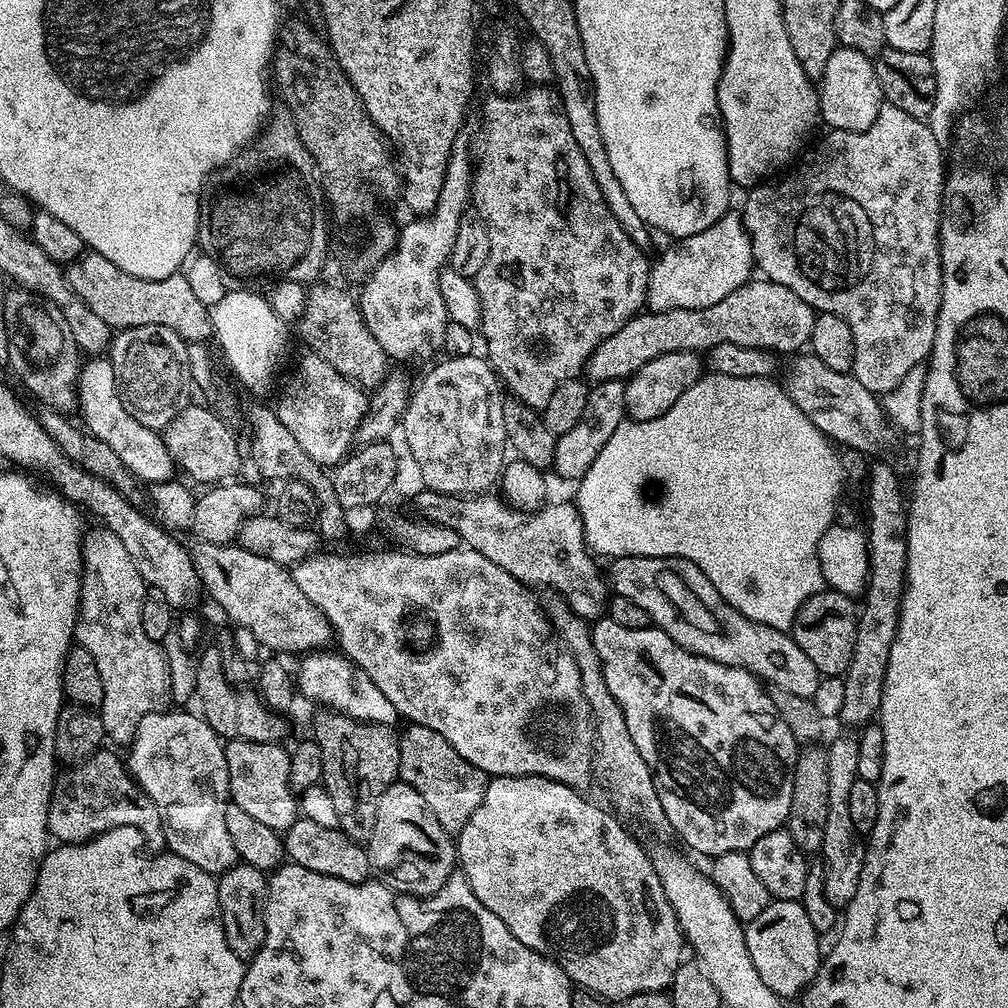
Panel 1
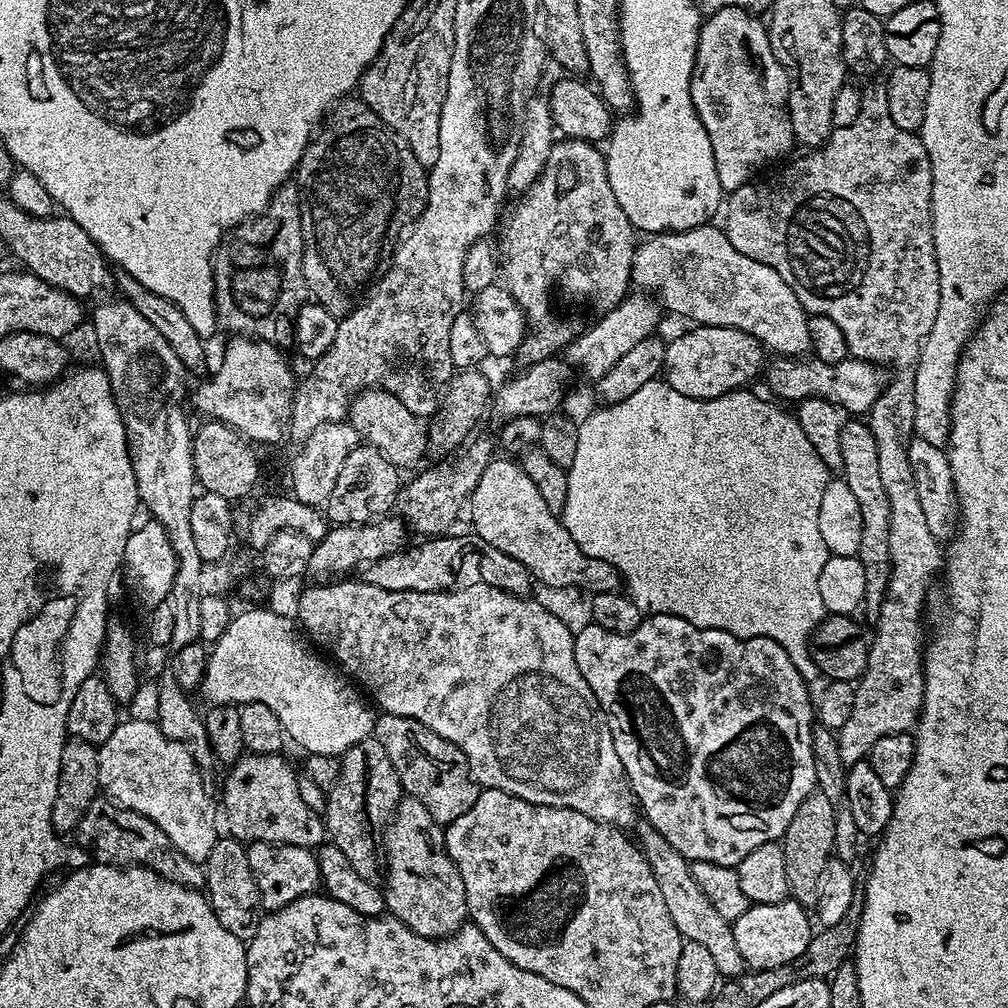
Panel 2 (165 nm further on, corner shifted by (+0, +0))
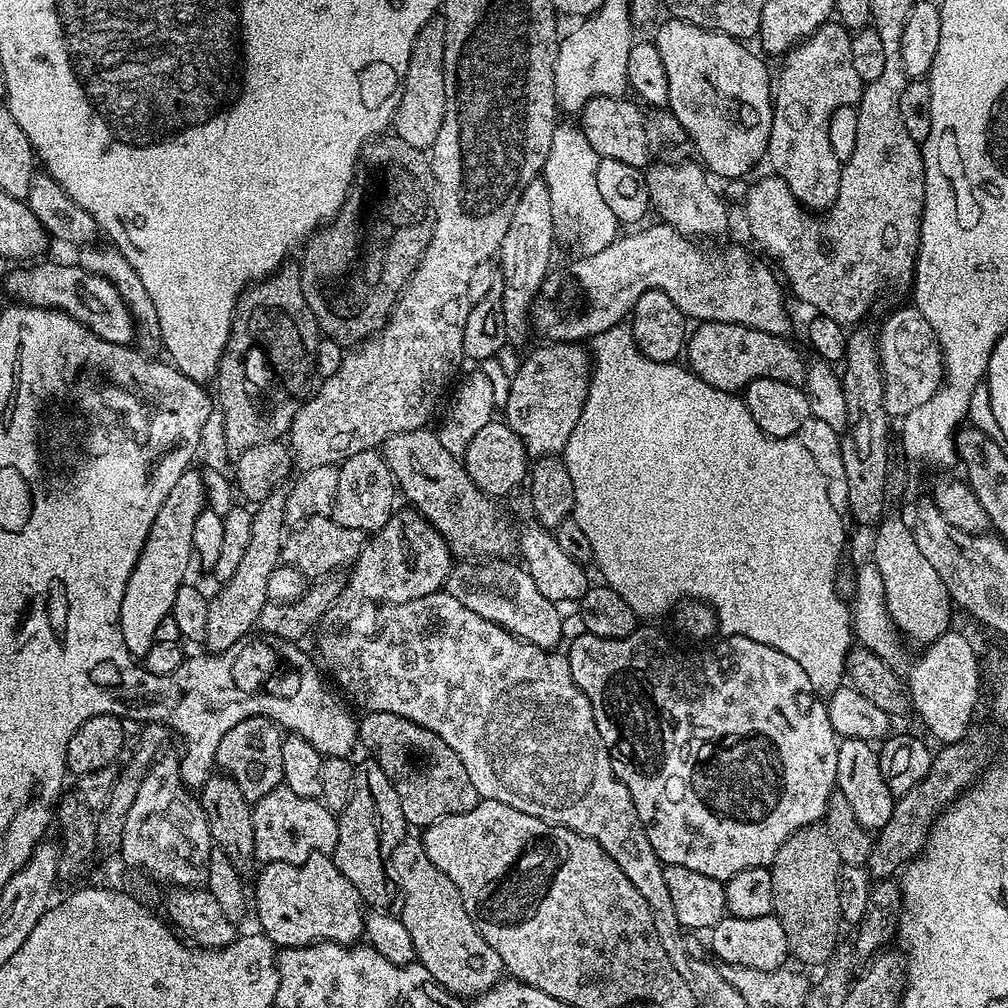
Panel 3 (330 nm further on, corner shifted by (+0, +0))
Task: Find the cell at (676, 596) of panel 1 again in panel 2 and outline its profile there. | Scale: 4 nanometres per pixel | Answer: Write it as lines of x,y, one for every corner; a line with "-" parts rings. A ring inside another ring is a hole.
492,458
474,486
468,504
475,535
495,549
510,554
526,566
533,579
548,586
576,586
596,595
617,591
622,584
620,572
610,562
590,558
572,539
563,519
548,509
538,486
530,482
515,459

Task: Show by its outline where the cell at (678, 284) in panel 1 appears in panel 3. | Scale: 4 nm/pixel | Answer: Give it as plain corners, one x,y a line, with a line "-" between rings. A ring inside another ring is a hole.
548,342
545,348
536,348
520,364
517,372
511,373
509,382
509,400
502,408
506,422
522,438
529,457
554,456
563,453
568,444
570,434
574,434
574,426
578,426
578,418
584,409
588,397
588,381
592,379
593,361
590,352
580,342

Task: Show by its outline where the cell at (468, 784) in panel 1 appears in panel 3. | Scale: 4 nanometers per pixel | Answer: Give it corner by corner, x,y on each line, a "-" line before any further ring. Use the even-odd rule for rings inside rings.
364,712
358,720
358,740
361,745
373,748
374,758
386,770
386,778
398,790
398,802
402,802
402,814
405,825
412,824
417,830
423,830
429,824
438,822
447,816
462,814
466,810
474,810
482,797
478,790
474,790
474,782
470,782
470,774
466,774
466,766
462,766
462,758
438,738
426,726
418,726
418,722
410,722
410,718
402,718
398,714
386,714
385,712

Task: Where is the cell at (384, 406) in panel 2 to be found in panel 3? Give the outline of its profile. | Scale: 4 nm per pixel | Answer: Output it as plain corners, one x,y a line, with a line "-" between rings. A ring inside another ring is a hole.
427,427
409,432
399,432
386,438
382,445
384,461
392,471
392,478
401,497
409,500
411,507
427,518
434,527
444,536
448,549
456,558
508,558
517,547
518,540
512,536
512,528
508,520
496,509
497,501
485,496
478,486
466,474
461,458
455,457
442,446
435,431

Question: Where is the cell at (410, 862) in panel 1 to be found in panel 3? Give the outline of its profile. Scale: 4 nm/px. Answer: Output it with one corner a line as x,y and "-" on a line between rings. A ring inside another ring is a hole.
405,838
398,842
386,862
386,874
395,891
396,888
400,891
398,915
414,941
416,960
430,970
433,980
461,998
479,996
492,989
506,972
502,958
498,958
494,946
482,938
462,902
462,894
458,894
458,886
430,862
423,839

